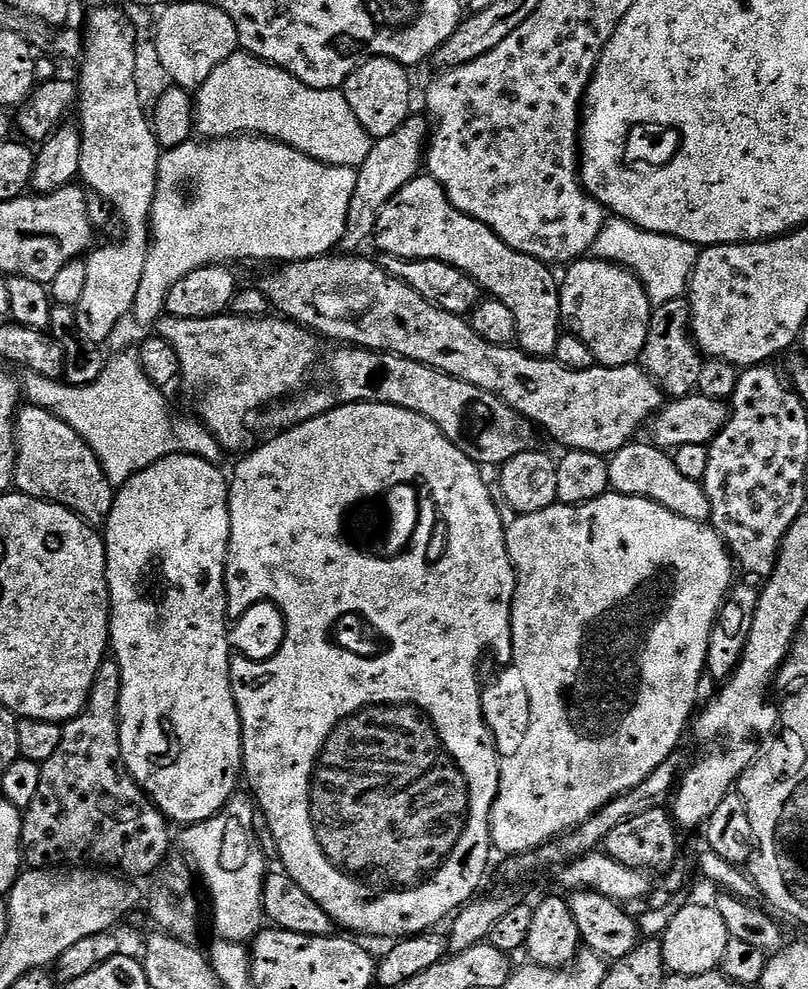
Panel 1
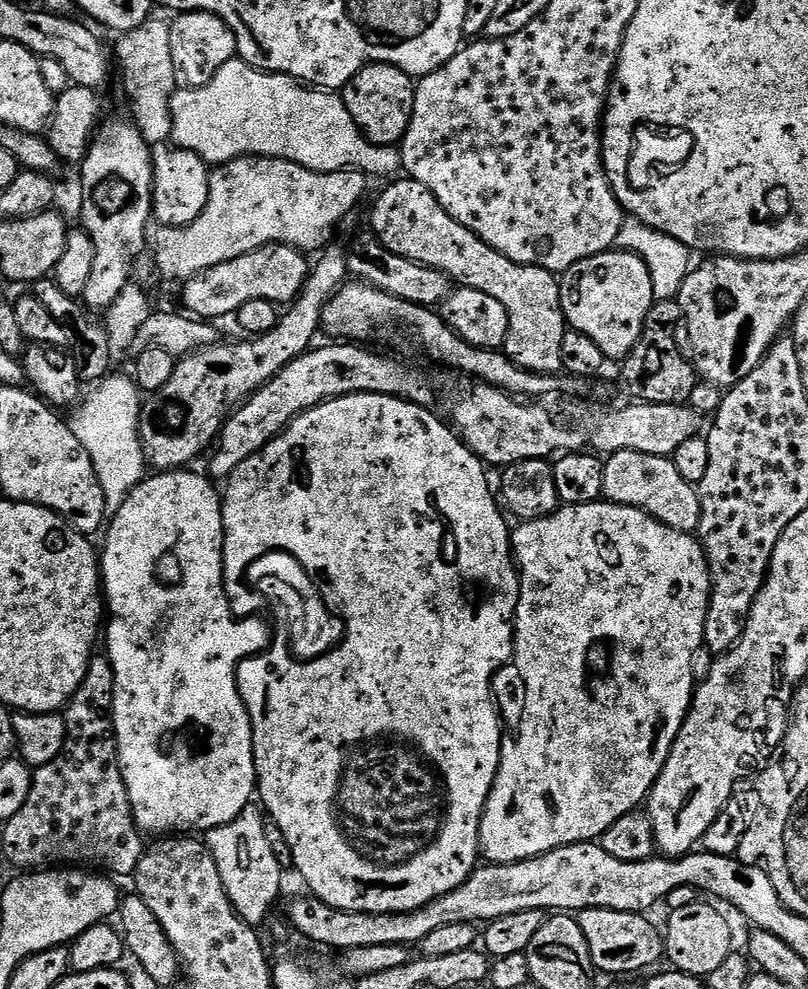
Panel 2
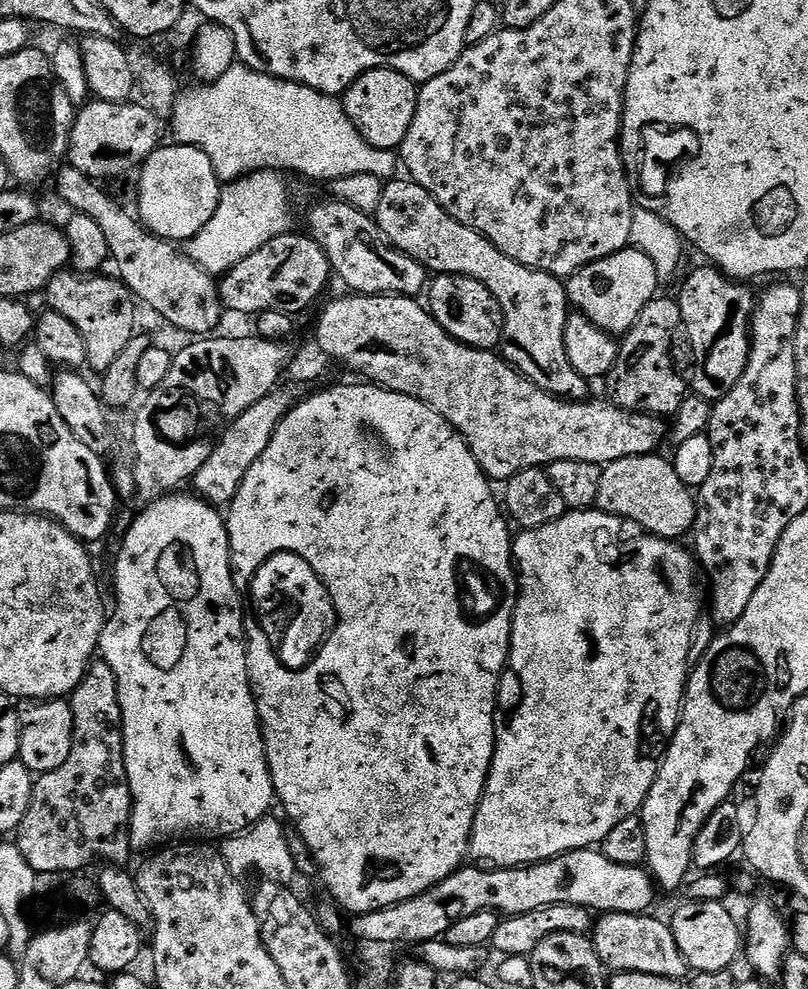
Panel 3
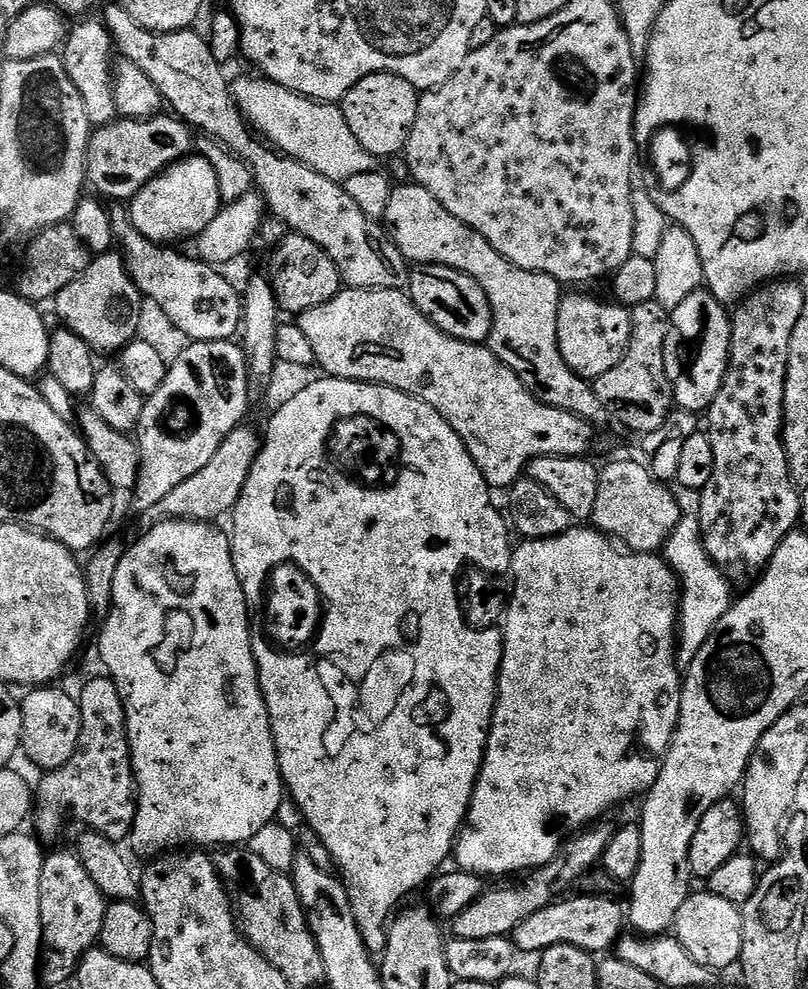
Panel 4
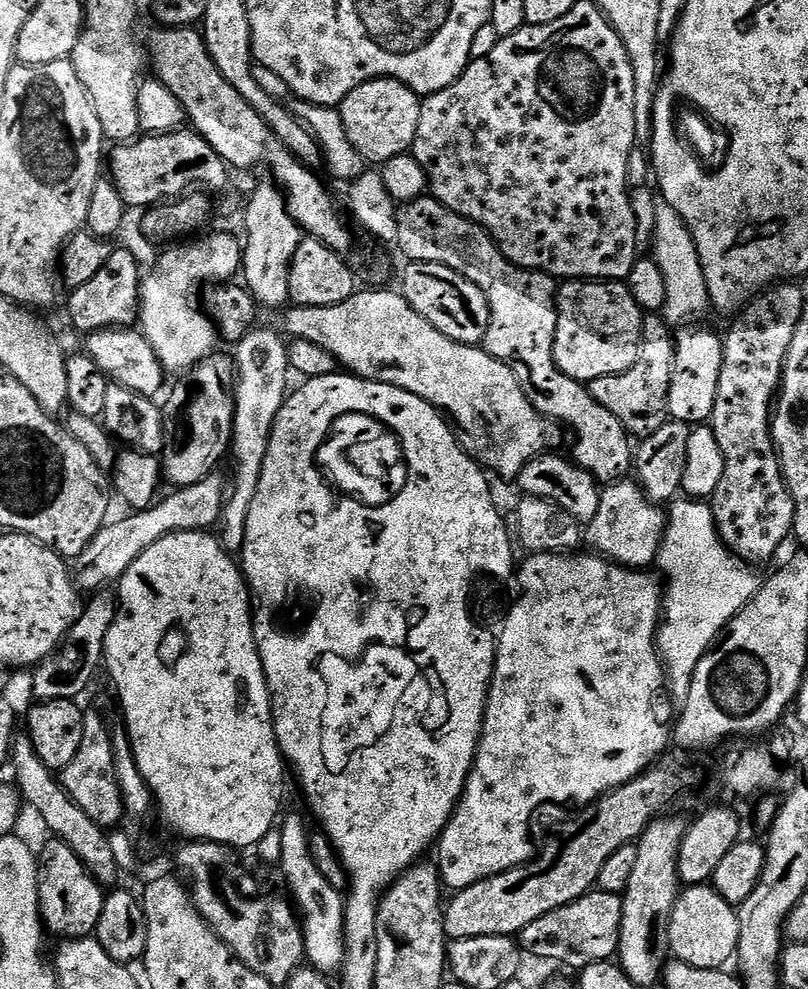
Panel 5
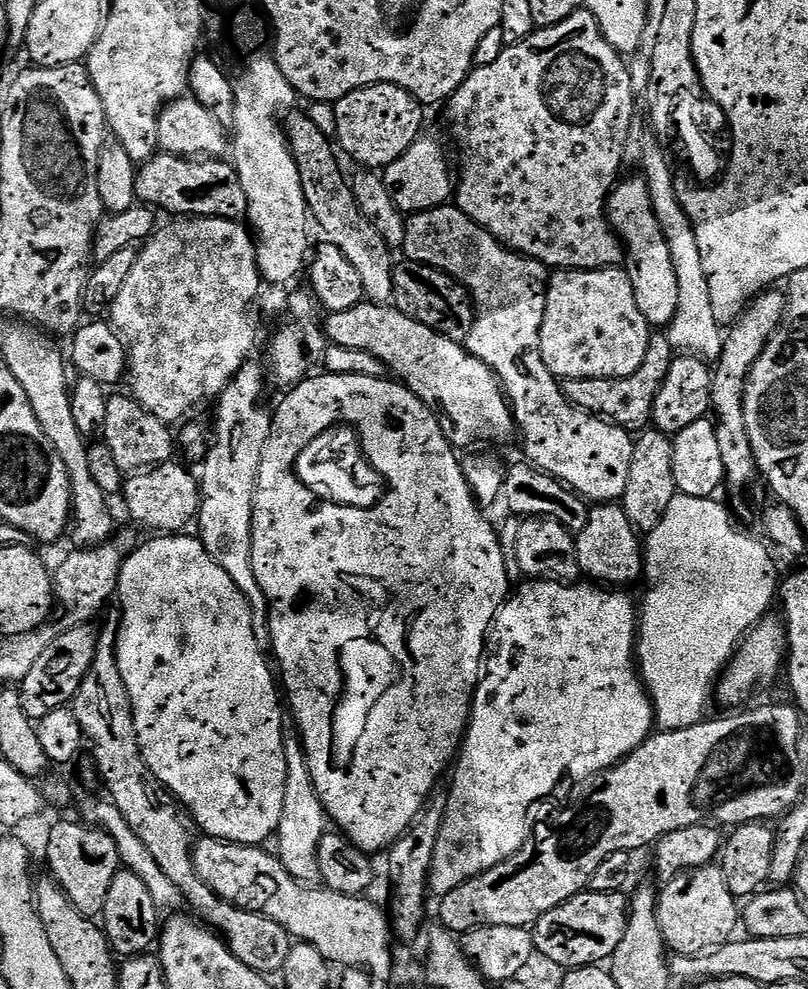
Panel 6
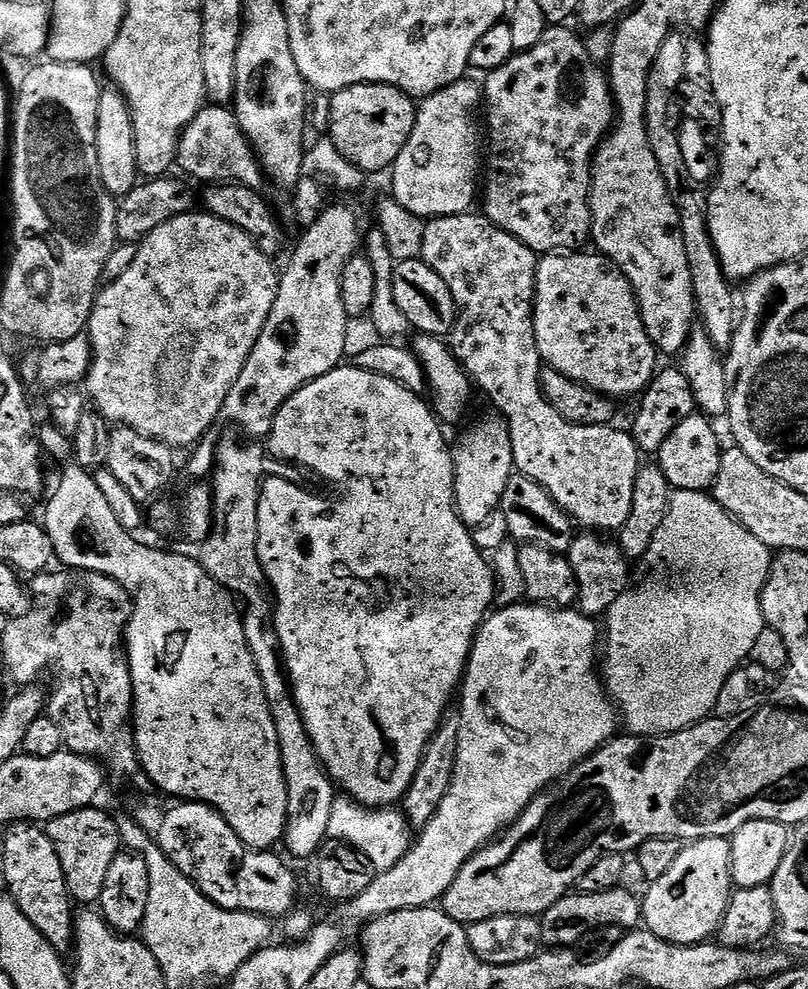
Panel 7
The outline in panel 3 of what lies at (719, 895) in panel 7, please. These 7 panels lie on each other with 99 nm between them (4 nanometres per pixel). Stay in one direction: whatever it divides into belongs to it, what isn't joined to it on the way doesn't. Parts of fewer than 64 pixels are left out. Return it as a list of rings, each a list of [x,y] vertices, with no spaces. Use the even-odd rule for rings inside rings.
[[[691,901],[673,914],[670,927],[678,950],[686,958],[689,969],[697,972],[726,972],[742,952],[742,930],[734,924],[721,901]]]

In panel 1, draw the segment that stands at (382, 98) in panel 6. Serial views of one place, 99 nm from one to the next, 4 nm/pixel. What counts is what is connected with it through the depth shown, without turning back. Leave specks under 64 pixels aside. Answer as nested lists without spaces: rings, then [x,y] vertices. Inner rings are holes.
[[[373,56],[357,63],[356,69],[346,78],[342,89],[354,118],[362,122],[373,141],[386,138],[398,130],[413,115],[412,80],[408,77],[409,69],[397,60],[387,60],[384,56]]]

